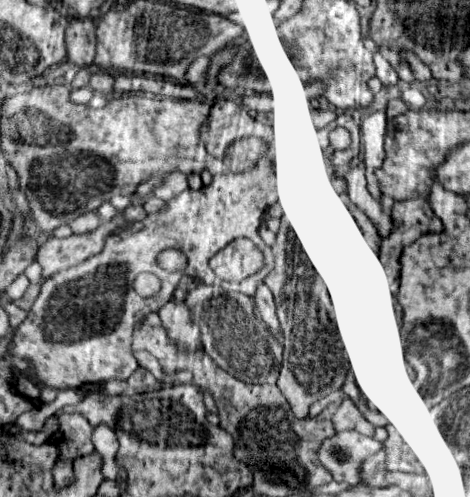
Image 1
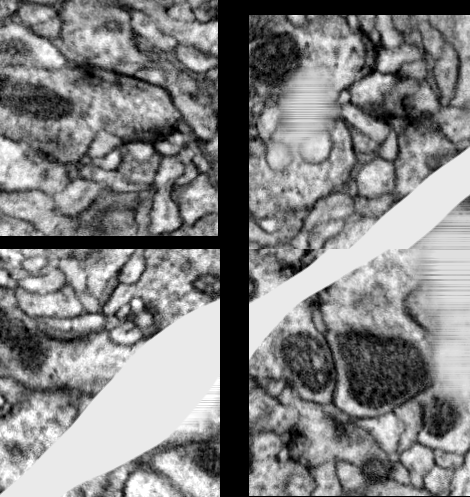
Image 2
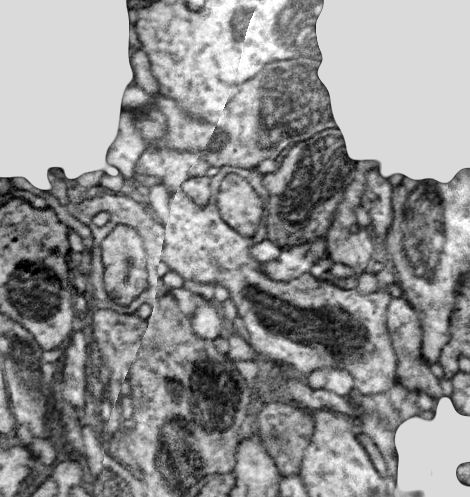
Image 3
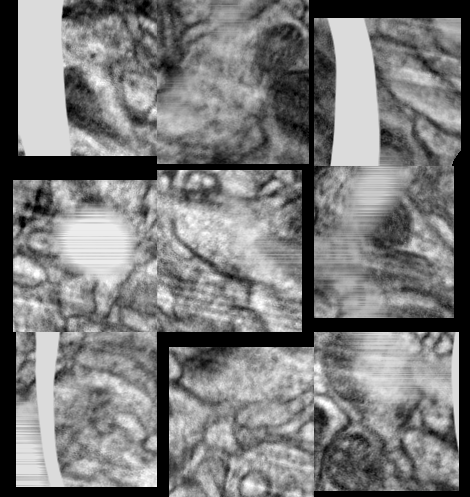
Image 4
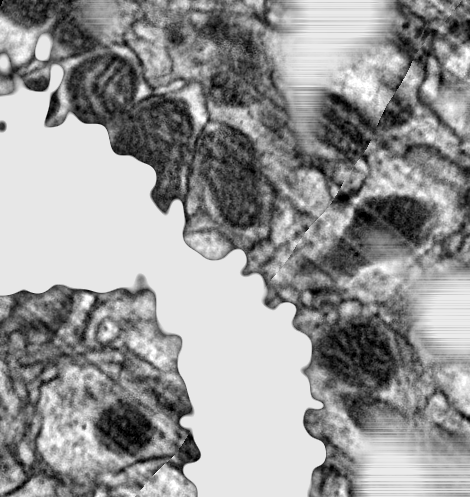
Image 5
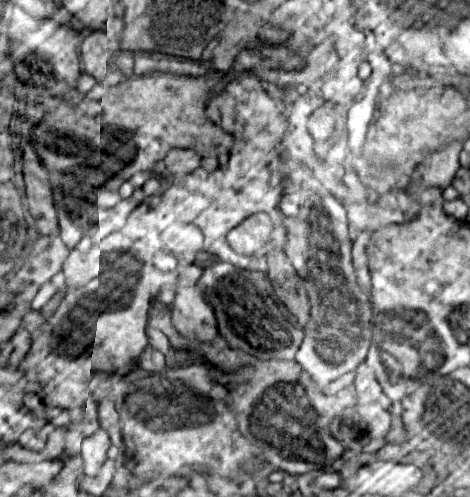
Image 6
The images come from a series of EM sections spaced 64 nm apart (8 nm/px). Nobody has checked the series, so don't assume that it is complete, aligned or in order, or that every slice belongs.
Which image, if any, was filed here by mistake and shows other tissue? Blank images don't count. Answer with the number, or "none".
none

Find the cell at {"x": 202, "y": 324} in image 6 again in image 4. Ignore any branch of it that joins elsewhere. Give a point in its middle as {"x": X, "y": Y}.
{"x": 109, "y": 282}

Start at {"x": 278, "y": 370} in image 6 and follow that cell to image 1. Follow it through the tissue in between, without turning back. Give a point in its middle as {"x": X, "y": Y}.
{"x": 283, "y": 453}

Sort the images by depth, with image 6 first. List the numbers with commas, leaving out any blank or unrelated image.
6, 1, 5, 3, 4, 2

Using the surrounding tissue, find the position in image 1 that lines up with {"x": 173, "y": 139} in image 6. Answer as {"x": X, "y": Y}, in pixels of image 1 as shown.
{"x": 156, "y": 162}

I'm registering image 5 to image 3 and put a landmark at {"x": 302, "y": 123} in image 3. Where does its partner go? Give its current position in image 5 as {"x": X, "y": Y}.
{"x": 177, "y": 153}

